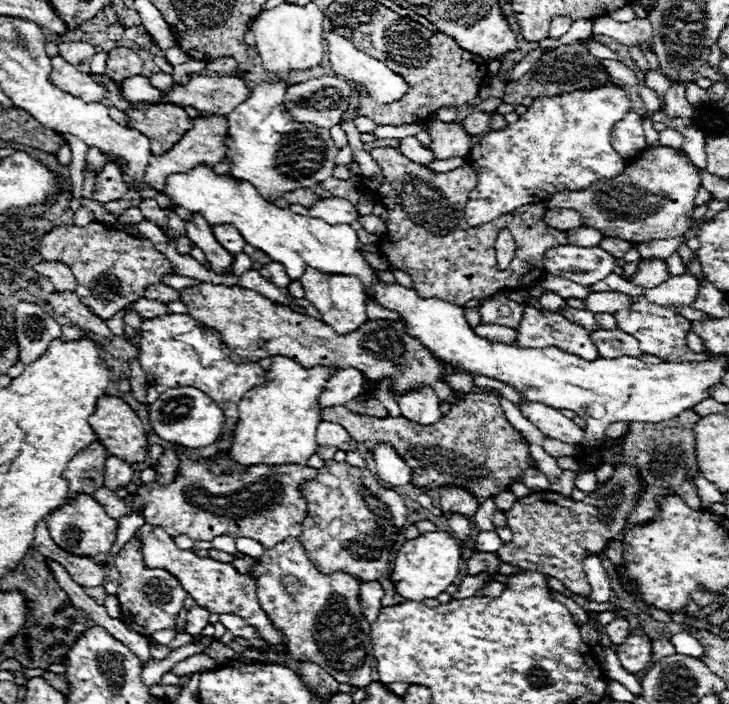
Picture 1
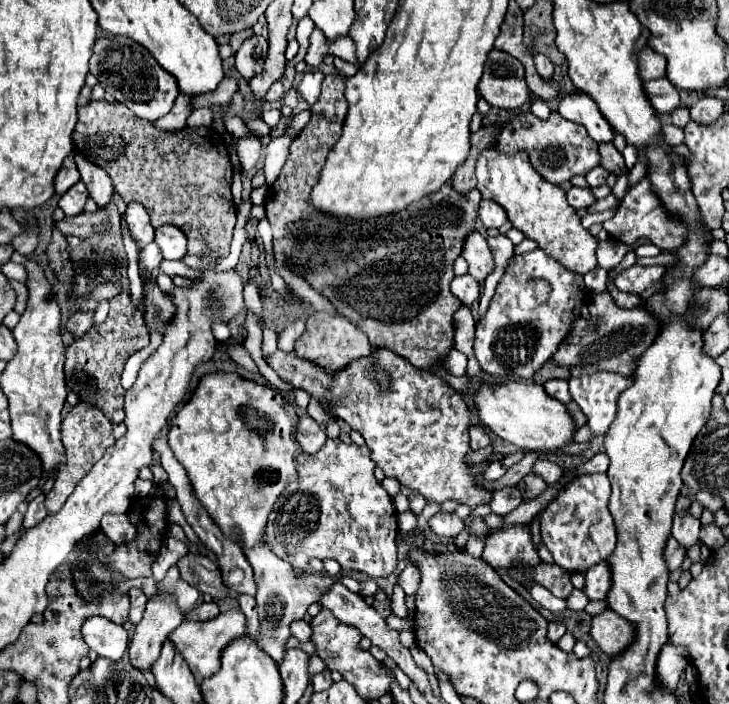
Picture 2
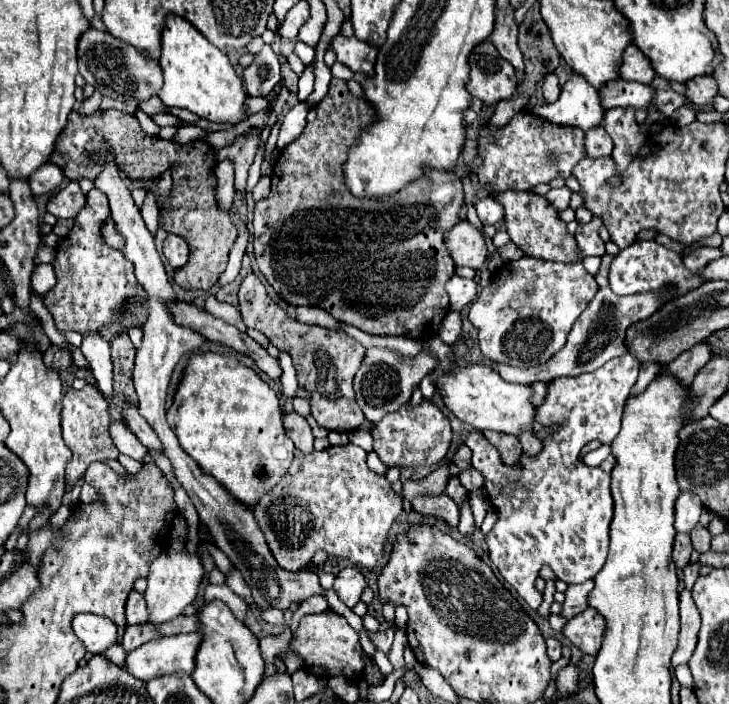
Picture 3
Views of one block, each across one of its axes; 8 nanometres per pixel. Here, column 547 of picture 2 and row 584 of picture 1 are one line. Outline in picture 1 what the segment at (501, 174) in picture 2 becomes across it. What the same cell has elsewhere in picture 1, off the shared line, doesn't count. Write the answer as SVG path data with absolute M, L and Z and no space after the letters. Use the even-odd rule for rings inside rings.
M144 524L142 528L136 530L134 536L142 544L140 550L142 550L146 568L164 568L166 572L172 572L172 576L180 580L182 588L196 604L200 604L202 608L208 608L208 612L240 616L248 626L252 626L258 632L258 636L264 640L266 646L274 646L278 652L290 656L286 644L282 642L284 638L282 632L270 622L268 614L258 604L254 578L250 578L248 574L238 574L238 570L232 564L224 564L212 558L200 558L192 550L180 550L174 544L172 536L168 536L162 528L152 528L150 524Z

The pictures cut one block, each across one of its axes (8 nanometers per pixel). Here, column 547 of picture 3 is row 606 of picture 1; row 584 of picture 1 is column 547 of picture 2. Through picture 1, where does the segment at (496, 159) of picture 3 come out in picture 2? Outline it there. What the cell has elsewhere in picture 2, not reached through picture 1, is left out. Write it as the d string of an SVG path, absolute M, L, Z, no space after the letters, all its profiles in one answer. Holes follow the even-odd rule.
M520 112L516 114L500 132L496 140L496 148L504 154L514 152L526 152L530 158L532 168L548 182L558 184L564 180L570 180L576 174L586 174L590 168L600 164L598 156L598 144L588 136L586 128L576 122L568 122L558 112L552 112L548 120L536 118L532 112Z

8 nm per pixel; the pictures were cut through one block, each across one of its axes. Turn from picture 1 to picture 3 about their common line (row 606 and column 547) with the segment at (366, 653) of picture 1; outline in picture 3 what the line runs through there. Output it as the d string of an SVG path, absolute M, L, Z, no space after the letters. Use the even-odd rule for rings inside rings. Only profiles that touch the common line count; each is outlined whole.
M600 218L578 226L578 260L574 264L522 256L516 262L504 262L502 268L496 270L492 284L482 288L470 308L470 322L478 328L480 350L488 360L520 368L538 366L566 344L574 322L598 292L598 284L582 266L582 258L604 254L604 242L598 236L600 226Z

